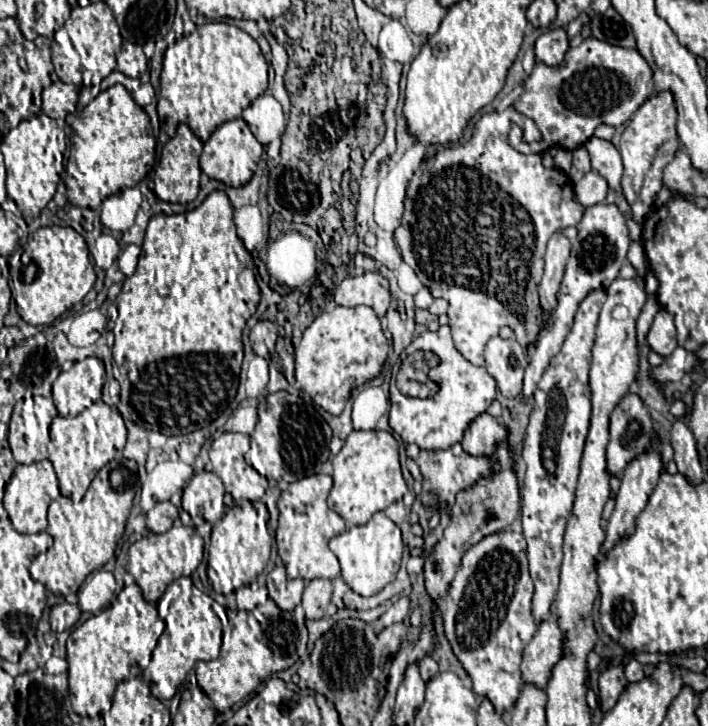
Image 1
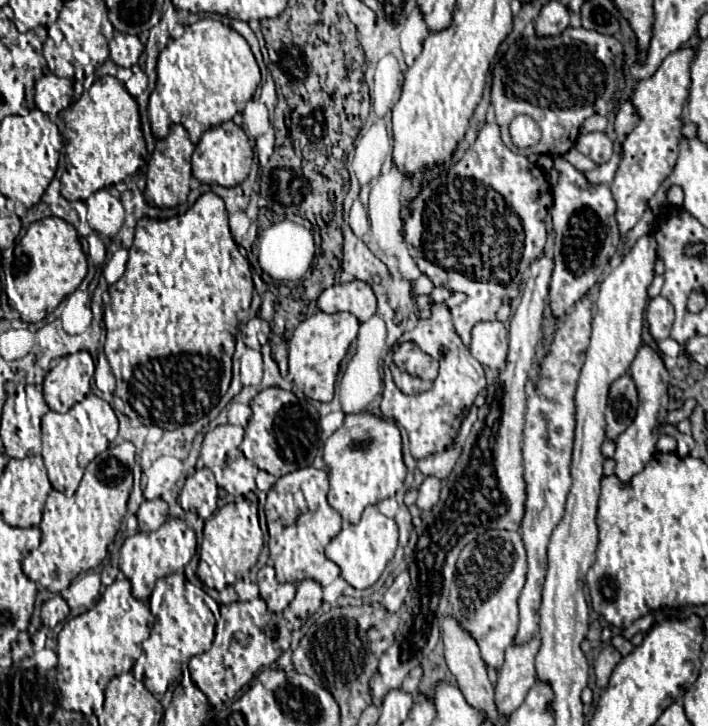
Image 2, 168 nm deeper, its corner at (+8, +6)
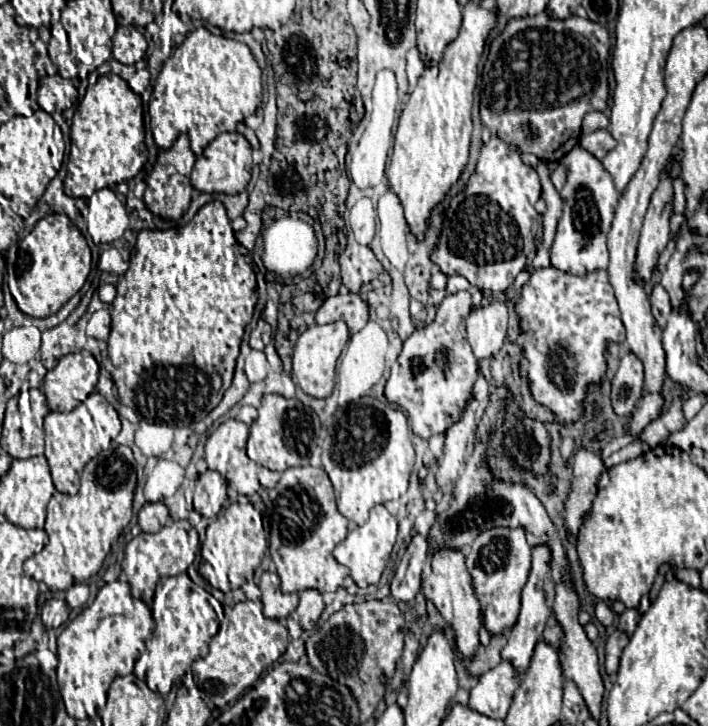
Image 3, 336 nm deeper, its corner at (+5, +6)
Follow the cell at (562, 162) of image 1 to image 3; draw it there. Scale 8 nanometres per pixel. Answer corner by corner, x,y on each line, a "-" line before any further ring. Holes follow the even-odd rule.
575,145
575,149
571,149
571,153
561,159
561,163
567,169
567,183
561,189
563,215
559,219
555,243
551,247
551,265
573,275
607,269
609,253
605,239
611,229
615,205
619,203
619,191
615,189
613,179
603,163
587,153
581,145

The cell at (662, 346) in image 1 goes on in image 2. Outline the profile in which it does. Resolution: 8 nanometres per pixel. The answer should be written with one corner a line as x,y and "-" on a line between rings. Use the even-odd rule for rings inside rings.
664,297
650,299
650,303
646,307
646,319
648,319
650,335
656,341
664,341
670,335
672,321
674,321
674,313
672,313
670,301
664,299

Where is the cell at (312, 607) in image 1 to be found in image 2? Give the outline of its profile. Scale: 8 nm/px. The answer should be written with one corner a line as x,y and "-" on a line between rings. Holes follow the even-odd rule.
304,579
296,583
296,597
290,603
290,609
296,613
296,617
308,619
320,609
320,605
322,605
322,585
320,583
312,579

